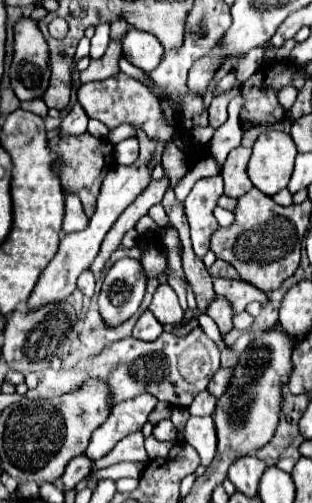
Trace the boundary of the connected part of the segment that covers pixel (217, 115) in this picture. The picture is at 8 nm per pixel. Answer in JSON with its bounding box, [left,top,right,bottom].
[208,90,236,128]

